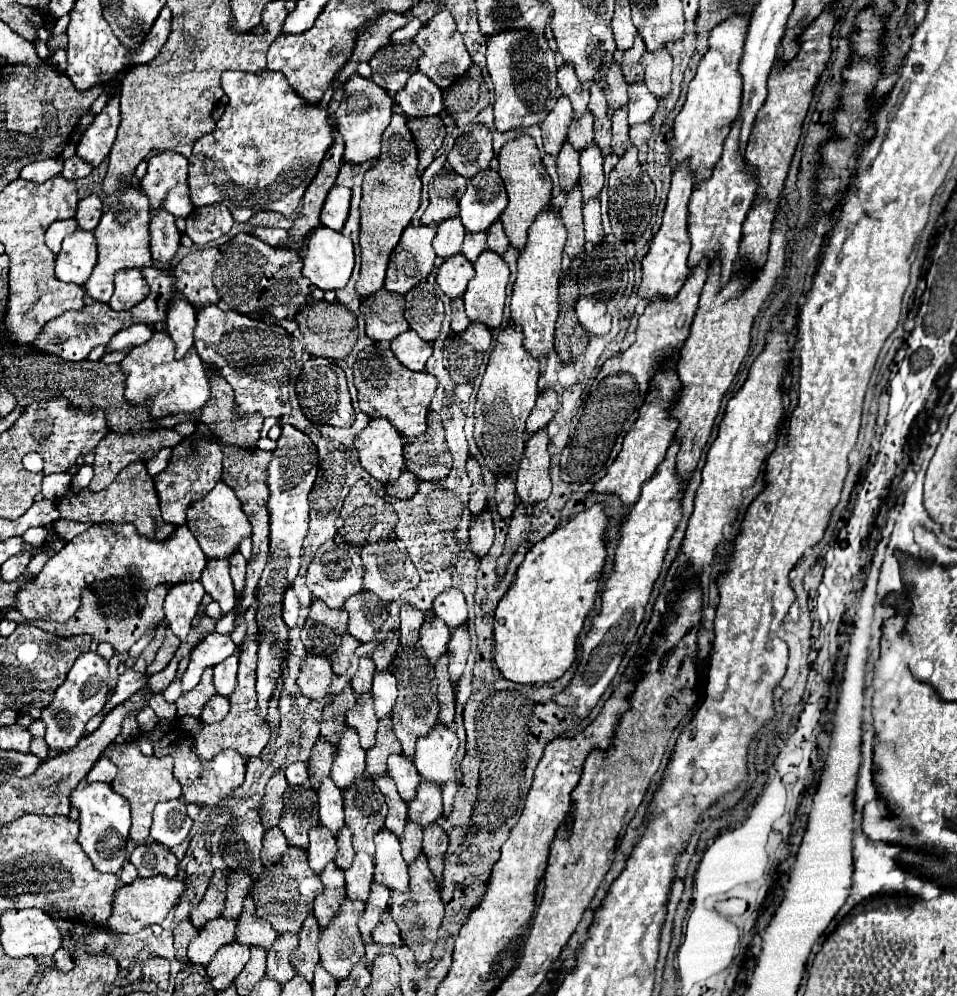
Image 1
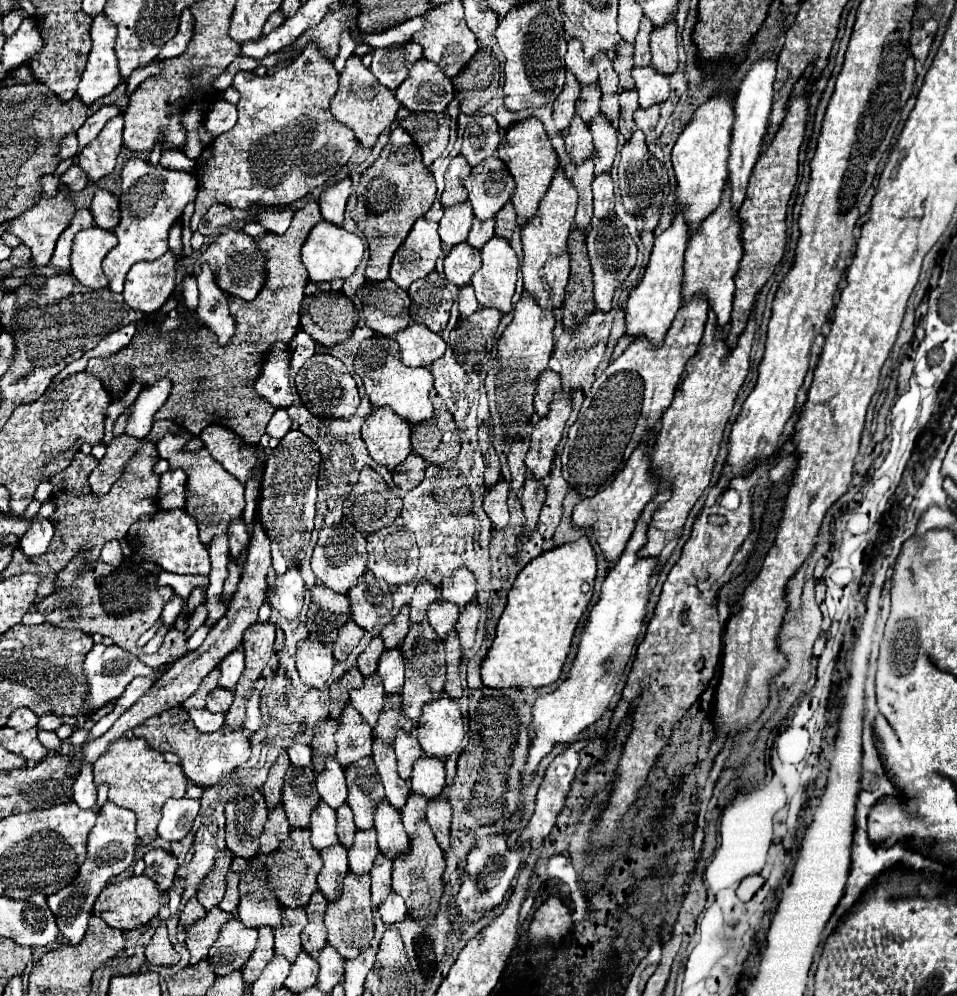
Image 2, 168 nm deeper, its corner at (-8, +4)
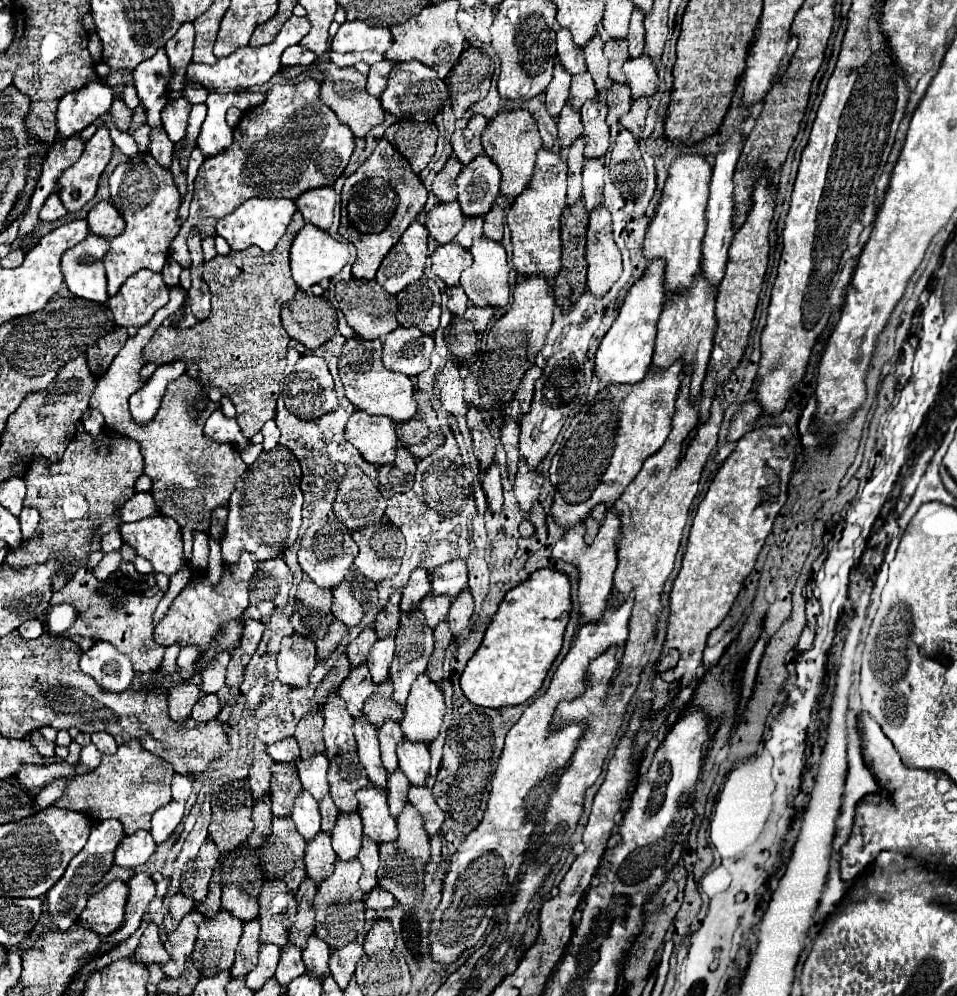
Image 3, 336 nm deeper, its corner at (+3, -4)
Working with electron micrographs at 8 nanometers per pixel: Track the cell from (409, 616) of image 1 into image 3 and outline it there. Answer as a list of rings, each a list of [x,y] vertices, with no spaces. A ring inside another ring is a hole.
[[[415,568],[407,586],[403,588],[403,596],[401,596],[401,610],[409,612],[413,610],[421,598],[425,594],[431,592],[431,580],[429,580],[429,572],[425,568]]]

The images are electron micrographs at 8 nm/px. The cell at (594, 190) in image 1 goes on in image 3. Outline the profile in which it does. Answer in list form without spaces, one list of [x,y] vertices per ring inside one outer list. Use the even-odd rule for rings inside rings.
[[[587,100],[581,106],[581,118],[583,118],[583,138],[585,138],[585,158],[603,158],[609,148],[609,126],[605,122],[607,118],[607,102],[603,100]]]

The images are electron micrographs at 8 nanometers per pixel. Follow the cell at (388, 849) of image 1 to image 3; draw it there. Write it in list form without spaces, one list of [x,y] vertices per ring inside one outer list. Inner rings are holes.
[[[369,784],[357,792],[359,814],[363,820],[363,834],[377,840],[379,844],[385,840],[397,838],[397,822],[389,812],[387,794],[381,788]]]

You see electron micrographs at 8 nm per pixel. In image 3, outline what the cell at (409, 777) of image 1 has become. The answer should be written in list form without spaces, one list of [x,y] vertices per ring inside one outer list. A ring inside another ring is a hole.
[[[385,720],[385,724],[381,728],[377,728],[377,736],[379,736],[379,744],[381,744],[383,766],[385,766],[387,772],[393,772],[397,768],[395,746],[403,740],[401,724],[395,722],[395,720]]]

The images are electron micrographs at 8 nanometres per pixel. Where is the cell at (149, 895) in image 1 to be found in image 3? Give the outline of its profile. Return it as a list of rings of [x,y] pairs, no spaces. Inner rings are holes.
[[[117,878],[109,882],[103,890],[99,890],[87,900],[87,906],[77,918],[77,922],[97,932],[99,936],[109,936],[123,924],[127,896],[129,896],[129,888],[123,880]]]

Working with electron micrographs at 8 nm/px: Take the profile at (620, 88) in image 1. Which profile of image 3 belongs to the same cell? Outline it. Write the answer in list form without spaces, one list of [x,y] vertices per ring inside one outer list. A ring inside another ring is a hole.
[[[609,38],[605,42],[605,56],[609,58],[609,76],[613,82],[625,84],[625,74],[621,70],[623,62],[629,58],[625,38]]]

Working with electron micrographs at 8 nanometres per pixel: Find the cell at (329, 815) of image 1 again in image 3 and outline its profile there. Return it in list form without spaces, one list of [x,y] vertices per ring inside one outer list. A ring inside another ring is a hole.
[[[315,754],[309,760],[297,758],[297,772],[301,778],[301,784],[307,792],[313,794],[313,798],[321,800],[325,792],[329,792],[327,784],[327,768],[329,768],[329,758],[325,754]]]

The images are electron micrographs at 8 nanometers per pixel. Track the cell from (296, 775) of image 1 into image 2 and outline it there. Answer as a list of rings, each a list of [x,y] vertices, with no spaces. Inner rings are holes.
[[[294,744],[294,746],[288,748],[288,756],[290,756],[292,766],[296,766],[296,768],[312,766],[312,750],[310,750],[310,746]]]

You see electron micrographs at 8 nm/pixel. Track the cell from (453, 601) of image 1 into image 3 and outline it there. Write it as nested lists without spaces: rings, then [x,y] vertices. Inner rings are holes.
[[[455,558],[439,568],[433,570],[431,574],[431,584],[435,594],[447,594],[455,598],[461,594],[461,590],[467,588],[467,566],[461,558]]]

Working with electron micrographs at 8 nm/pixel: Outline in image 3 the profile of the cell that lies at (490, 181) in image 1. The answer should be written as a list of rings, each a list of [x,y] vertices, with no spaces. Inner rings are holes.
[[[481,154],[471,164],[465,164],[457,176],[459,204],[463,214],[485,216],[499,196],[499,182],[501,172],[487,154]]]

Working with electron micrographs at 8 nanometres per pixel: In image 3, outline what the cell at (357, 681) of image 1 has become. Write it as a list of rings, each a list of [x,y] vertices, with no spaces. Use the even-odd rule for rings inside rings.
[[[369,624],[363,628],[363,632],[355,640],[351,640],[347,644],[347,656],[349,656],[349,662],[353,668],[357,668],[359,664],[363,664],[367,660],[367,654],[375,642],[377,642],[377,634],[375,634],[373,624]]]

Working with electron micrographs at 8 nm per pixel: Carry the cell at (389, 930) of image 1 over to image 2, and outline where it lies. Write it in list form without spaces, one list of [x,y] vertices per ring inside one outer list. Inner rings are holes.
[[[392,892],[388,896],[388,900],[384,900],[384,904],[380,904],[380,916],[382,916],[384,924],[402,922],[406,918],[406,904],[404,904],[402,896]]]

